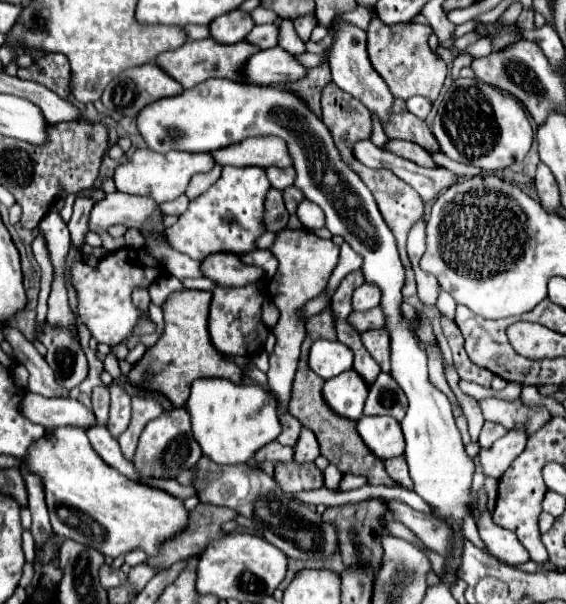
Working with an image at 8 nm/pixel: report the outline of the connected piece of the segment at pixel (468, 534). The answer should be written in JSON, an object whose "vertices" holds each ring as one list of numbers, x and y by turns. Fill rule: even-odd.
{"vertices":[[468,516,462,522,462,530,464,536,467,539,469,539,475,546,479,547,480,549,483,549,483,551,485,551,486,553,489,553,479,537,477,527,475,525,475,521,472,516]]}

